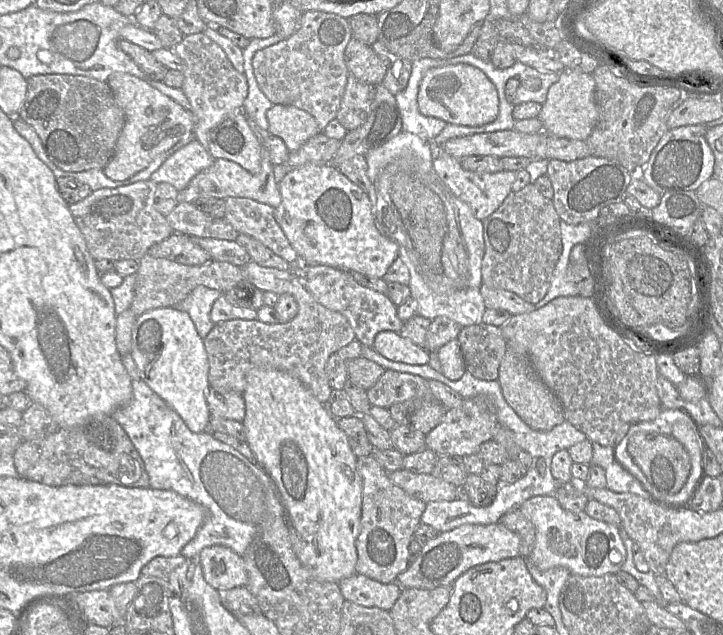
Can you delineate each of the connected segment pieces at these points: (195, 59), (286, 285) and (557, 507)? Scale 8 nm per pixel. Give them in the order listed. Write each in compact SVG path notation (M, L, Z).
M203 32L184 36L173 50L184 61L184 82L180 88L189 100L189 110L194 117L193 134L208 151L209 132L233 112L243 110L248 94L247 78L233 67L224 50Z
M248 262L241 267L244 281L248 281L263 292L274 292L277 295L290 294L298 304L298 313L291 321L286 323L267 324L254 320L234 319L215 324L204 339L204 346L209 361L209 386L221 393L234 391L243 395L247 385L247 375L254 368L274 369L289 373L299 379L303 385L322 404L326 403L331 395L325 366L329 357L342 347L356 339L355 333L348 320L341 313L330 310L313 298L302 285L293 269L285 271L276 268L264 267L255 262Z
M554 494L526 500L520 512L535 527L536 539L529 561L540 570L564 567L571 575L615 575L626 559L626 549L619 528L591 518L585 511L574 513L563 509Z

